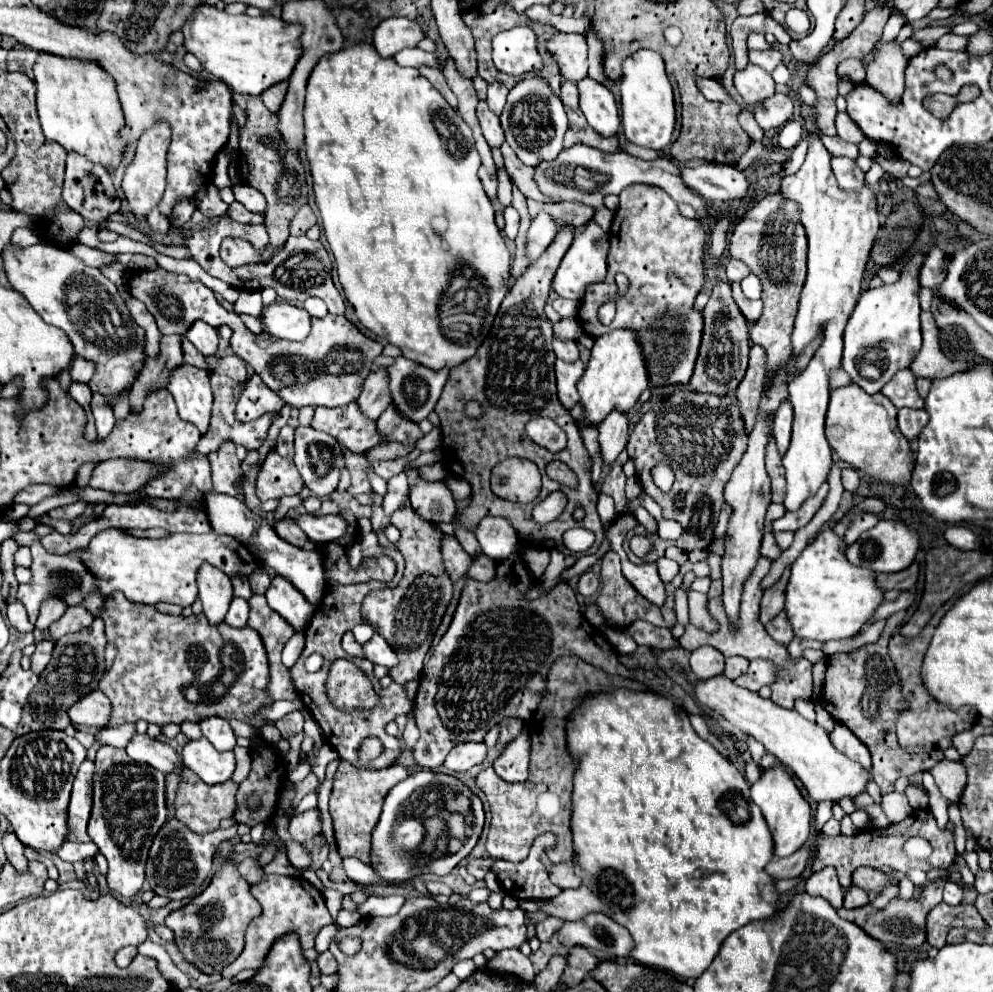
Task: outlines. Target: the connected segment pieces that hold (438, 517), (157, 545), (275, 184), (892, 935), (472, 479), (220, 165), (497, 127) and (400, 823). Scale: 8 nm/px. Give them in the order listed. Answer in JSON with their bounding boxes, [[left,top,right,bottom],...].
[[407,470,457,524],[17,528,263,624],[221,96,309,268],[837,878,943,948],[435,226,603,558],[213,152,233,188],[477,100,505,148],[371,771,485,884]]

